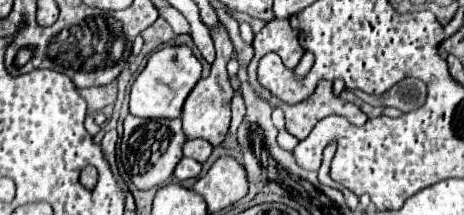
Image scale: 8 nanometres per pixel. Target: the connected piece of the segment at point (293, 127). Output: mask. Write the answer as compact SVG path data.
M320 80L316 86L316 92L298 104L286 104L280 98L274 98L274 94L270 94L264 88L262 88L262 94L264 94L264 98L268 98L268 102L274 108L280 106L284 110L286 128L298 140L304 140L310 134L310 130L314 128L314 124L330 114L346 116L354 126L362 126L368 120L366 114L356 104L346 102L340 96L336 96L332 92L332 82L328 82L328 80Z

